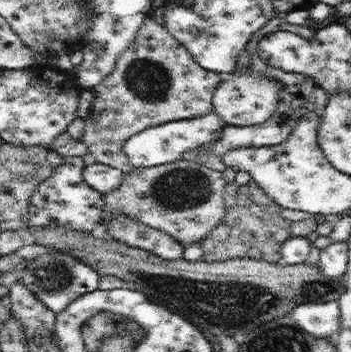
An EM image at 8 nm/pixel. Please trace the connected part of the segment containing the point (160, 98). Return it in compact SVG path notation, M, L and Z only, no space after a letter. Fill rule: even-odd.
M147 16L143 26L137 30L133 41L117 56L115 68L103 78L103 82L91 88L93 91L92 105L90 115L84 119L85 129L83 129L82 143L89 150L89 153L97 159L98 163L115 167L123 174L134 173L137 168L133 168L127 155L123 153L123 143L149 127L208 115L213 111L213 92L221 80L223 78L220 74L203 69L187 51L187 47L181 45L165 29L165 26L155 22L151 16Z

